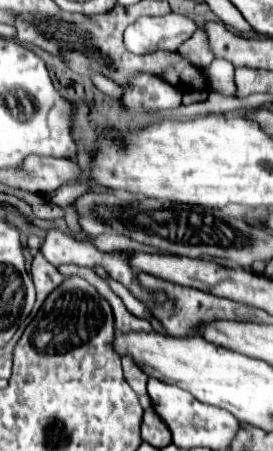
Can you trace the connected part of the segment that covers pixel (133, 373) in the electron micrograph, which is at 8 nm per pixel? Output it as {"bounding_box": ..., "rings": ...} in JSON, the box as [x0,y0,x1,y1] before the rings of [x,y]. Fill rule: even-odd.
{"bounding_box":[122,358,148,394],"rings":[[[122,358],[122,368],[124,368],[124,378],[126,382],[132,386],[132,390],[136,394],[146,394],[146,384],[148,384],[148,376],[140,372],[140,368],[134,368],[132,362],[128,362],[128,358]]]}

